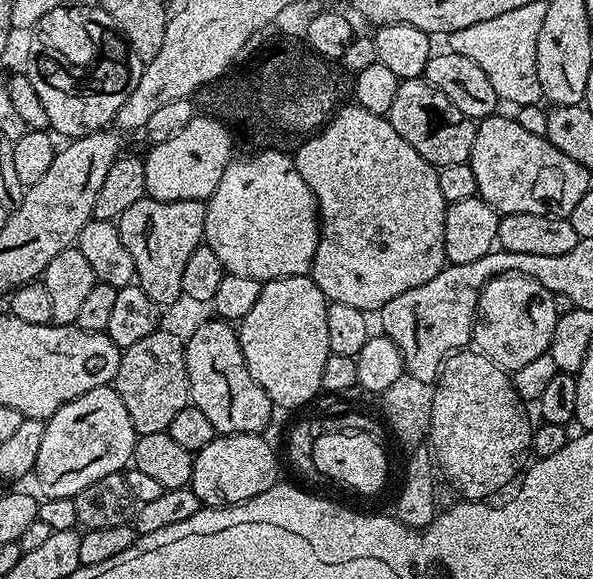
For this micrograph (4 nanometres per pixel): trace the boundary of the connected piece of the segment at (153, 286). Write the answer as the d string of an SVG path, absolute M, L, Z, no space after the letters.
M150 196L142 198L140 203L132 203L128 211L117 222L120 231L120 239L124 239L124 247L128 247L128 255L132 255L134 275L136 283L158 306L165 307L173 304L182 295L184 283L184 267L188 264L188 258L192 251L196 251L198 245L203 244L206 232L206 201L154 201Z

